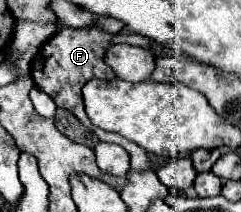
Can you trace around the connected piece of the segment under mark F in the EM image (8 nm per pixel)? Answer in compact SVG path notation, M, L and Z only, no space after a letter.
M99 26L61 28L35 54L35 58L31 62L31 78L33 78L33 82L35 82L35 86L39 90L43 90L45 94L49 94L57 106L73 112L83 126L87 126L89 130L93 130L99 136L99 140L123 146L129 152L129 156L131 156L131 168L133 170L147 170L149 168L149 164L147 164L147 152L143 148L137 148L127 138L121 138L121 134L105 132L105 130L93 126L89 122L89 116L85 114L85 104L83 104L83 98L81 98L81 88L89 80L93 80L93 78L115 78L113 70L105 64L103 58L105 58L107 48L113 46L113 44L119 44L119 42L135 44L135 46L145 46L145 48L149 48L149 44L151 44L151 40L147 40L147 38L143 38L139 34L109 34L109 32L101 30Z

